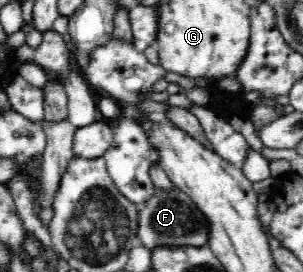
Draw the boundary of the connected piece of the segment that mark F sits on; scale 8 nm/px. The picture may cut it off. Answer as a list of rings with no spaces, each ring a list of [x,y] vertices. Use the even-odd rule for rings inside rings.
[[[154,188],[154,196],[139,206],[138,234],[140,243],[152,250],[157,246],[166,247],[204,247],[209,239],[208,219],[200,209],[191,201],[190,196],[177,188],[163,190]]]

